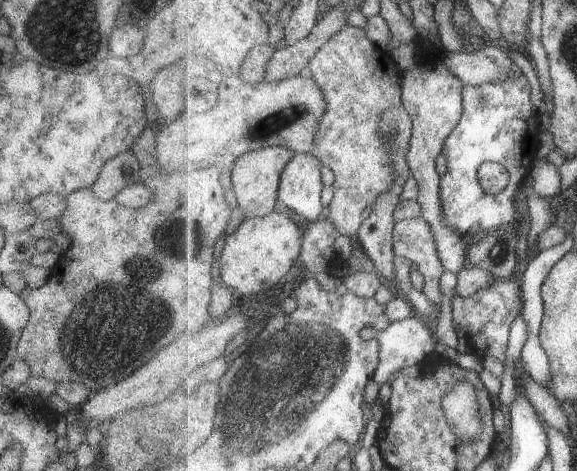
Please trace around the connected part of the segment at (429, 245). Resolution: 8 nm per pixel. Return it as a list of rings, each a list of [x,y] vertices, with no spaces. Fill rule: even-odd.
[[[423,218],[404,219],[393,228],[393,252],[417,265],[424,277],[424,294],[433,304],[441,304],[441,278],[445,274],[443,262],[431,226]]]

